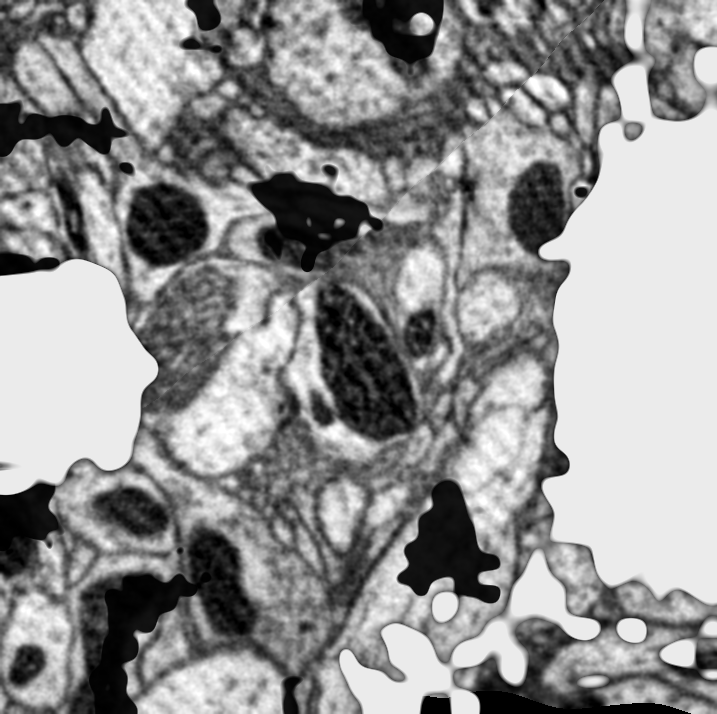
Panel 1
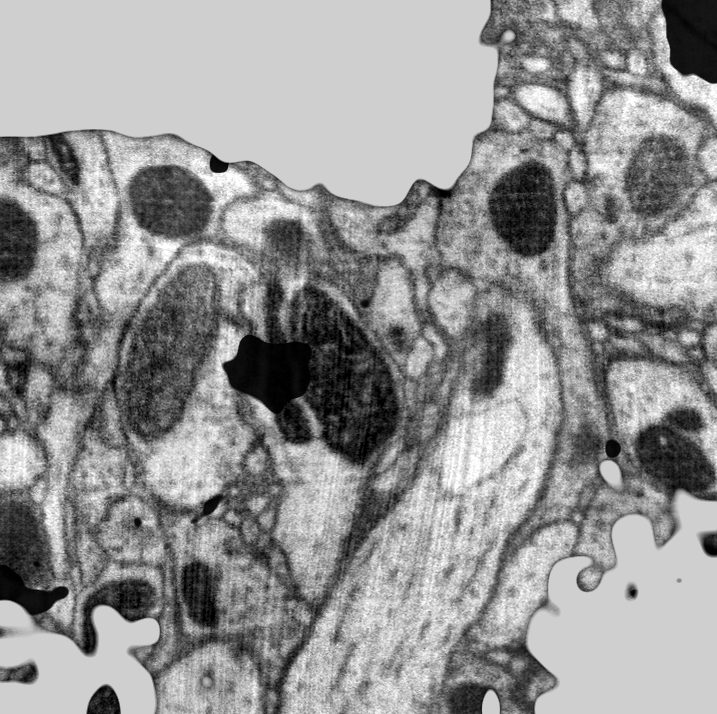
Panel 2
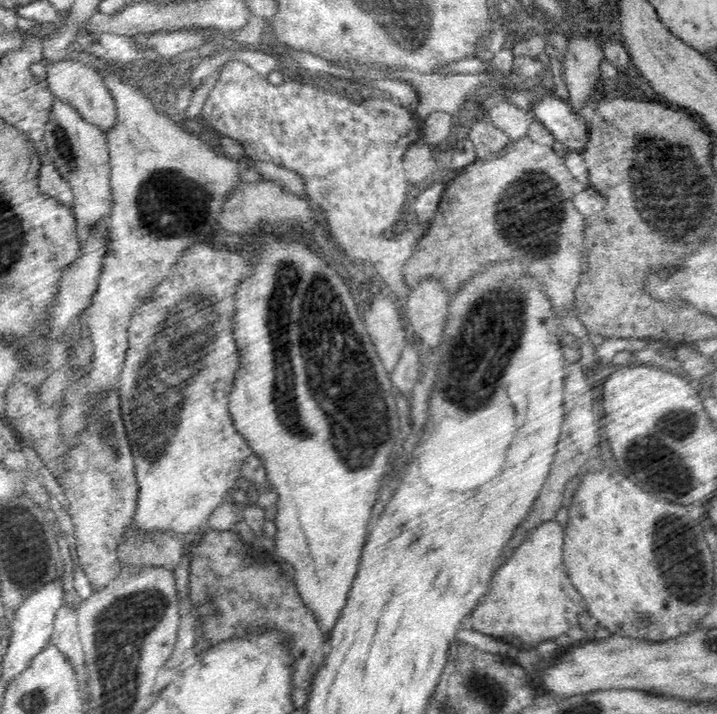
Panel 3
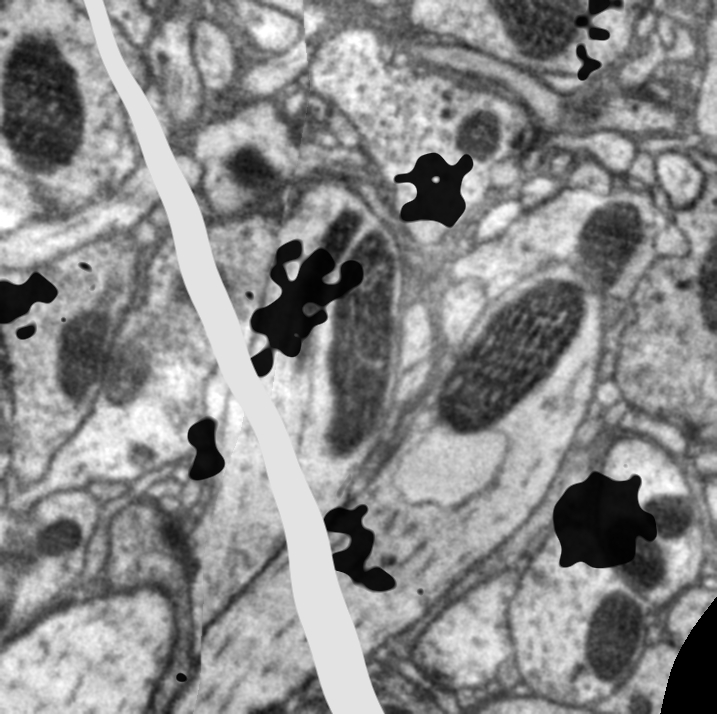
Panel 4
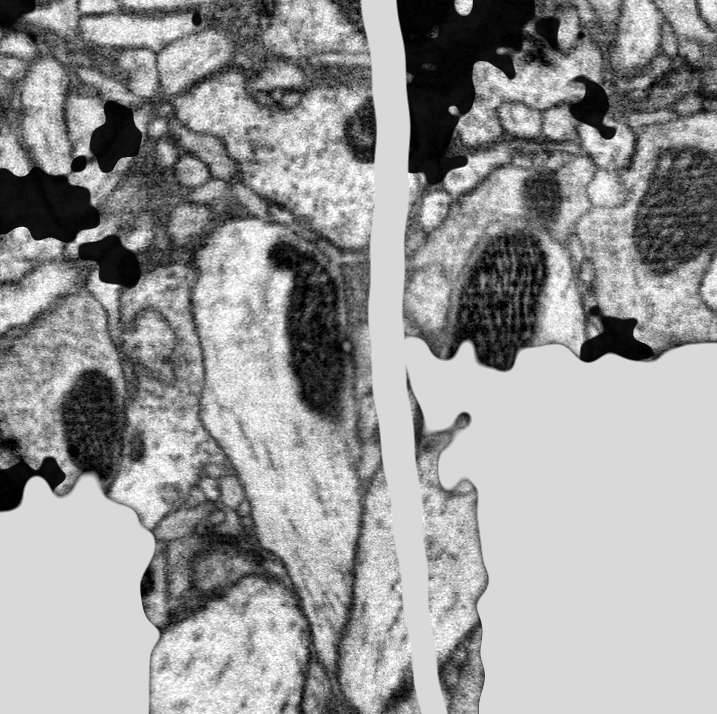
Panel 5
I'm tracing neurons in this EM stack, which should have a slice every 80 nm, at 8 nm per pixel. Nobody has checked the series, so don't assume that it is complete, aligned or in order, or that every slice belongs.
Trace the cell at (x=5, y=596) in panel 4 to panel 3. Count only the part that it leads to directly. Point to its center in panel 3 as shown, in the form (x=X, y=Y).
(x=129, y=630)

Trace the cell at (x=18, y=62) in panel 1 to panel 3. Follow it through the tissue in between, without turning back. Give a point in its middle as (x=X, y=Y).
(x=79, y=85)

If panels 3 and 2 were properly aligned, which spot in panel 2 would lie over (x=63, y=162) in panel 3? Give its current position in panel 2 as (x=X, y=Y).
(x=59, y=155)

